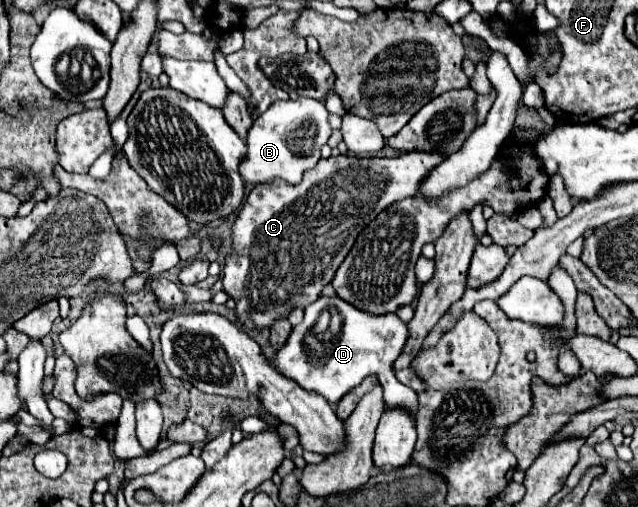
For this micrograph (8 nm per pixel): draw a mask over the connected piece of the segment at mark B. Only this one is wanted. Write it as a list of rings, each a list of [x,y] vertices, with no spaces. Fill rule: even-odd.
[[[297,98],[297,100],[275,100],[267,112],[263,112],[251,126],[249,136],[247,136],[247,158],[241,164],[241,176],[247,184],[253,182],[269,182],[273,178],[283,178],[291,184],[297,184],[303,176],[305,170],[313,168],[321,154],[321,146],[327,144],[331,136],[331,126],[329,126],[329,112],[325,108],[323,102],[313,100],[313,98]],[[319,118],[319,132],[317,132],[317,146],[313,146],[313,150],[309,154],[301,152],[293,152],[291,144],[293,144],[293,136],[295,132],[305,126],[309,120]],[[301,154],[301,156],[299,156]]]

